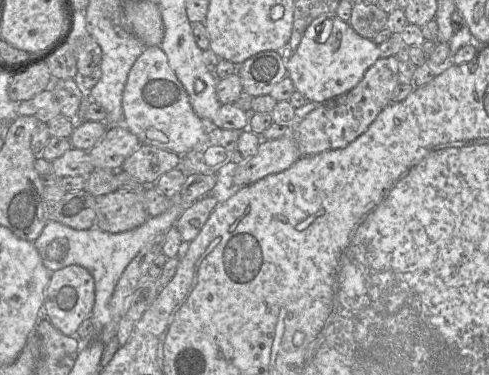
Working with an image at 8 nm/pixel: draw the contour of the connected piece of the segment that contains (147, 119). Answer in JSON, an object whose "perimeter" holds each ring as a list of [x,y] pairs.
{"perimeter":[[[148,46],[133,64],[123,92],[123,124],[142,144],[185,155],[202,140],[210,124],[193,110],[189,95],[160,46]]]}

